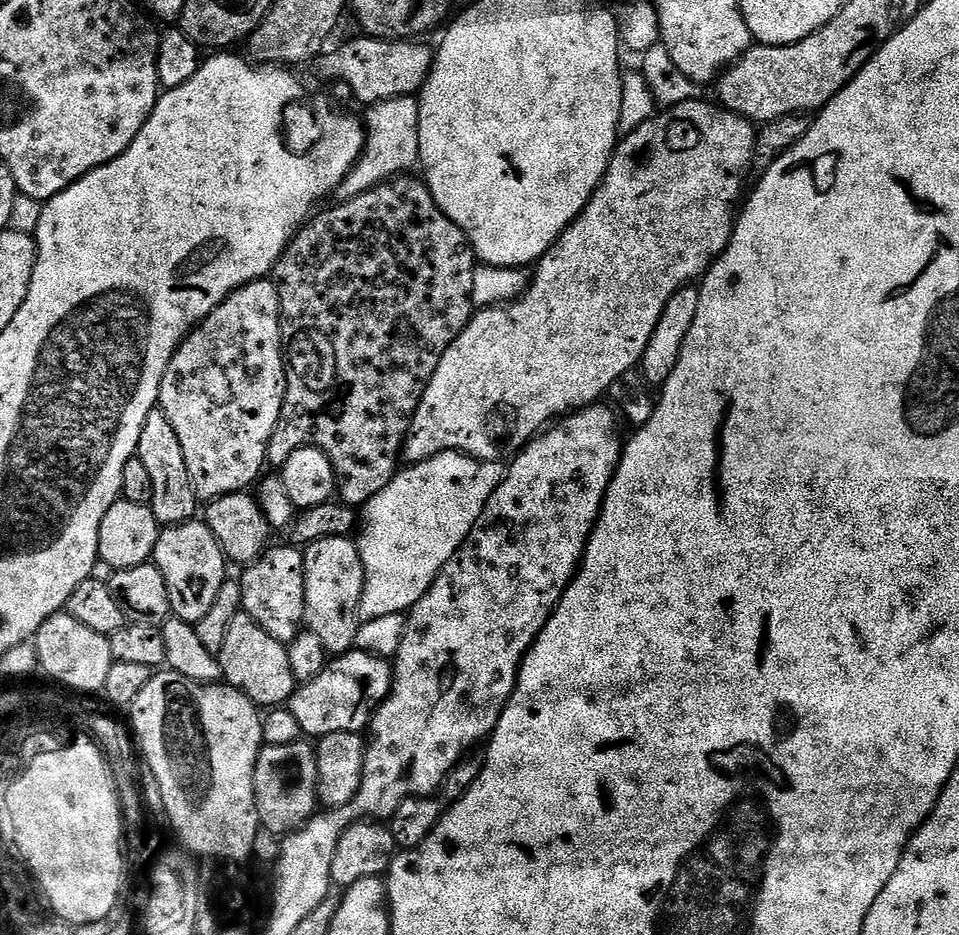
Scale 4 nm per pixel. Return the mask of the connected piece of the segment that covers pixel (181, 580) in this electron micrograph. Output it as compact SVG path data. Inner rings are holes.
M193 518L184 524L173 524L161 531L152 560L158 570L162 570L162 578L166 578L166 590L170 594L171 615L177 620L185 620L187 624L196 624L206 618L210 606L214 606L214 598L218 598L218 590L222 590L226 579L224 564L226 557L218 538L208 528L207 523Z

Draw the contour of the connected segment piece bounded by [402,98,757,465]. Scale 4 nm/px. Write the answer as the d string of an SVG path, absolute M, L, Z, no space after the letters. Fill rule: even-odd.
M701 98L674 105L623 137L616 145L612 161L608 163L604 180L596 187L596 192L582 210L582 214L557 238L555 246L535 265L536 277L531 277L528 287L515 300L499 306L485 307L473 315L472 321L464 327L462 334L458 334L456 341L446 350L442 362L438 362L438 370L434 370L434 378L430 378L416 412L412 415L402 449L403 459L408 459L409 465L423 464L431 456L453 450L462 452L471 459L473 456L476 459L473 461L476 462L503 461L504 455L507 457L525 448L557 418L563 418L597 403L601 399L600 395L611 384L619 385L627 373L643 361L646 346L658 326L658 318L662 318L662 310L666 310L666 302L670 302L670 298L674 298L678 290L695 285L706 275L708 267L726 250L738 215L738 205L742 200L740 191L744 188L744 175L752 168L752 153L756 150L757 134L753 121L728 111L719 103L707 104L706 100Z

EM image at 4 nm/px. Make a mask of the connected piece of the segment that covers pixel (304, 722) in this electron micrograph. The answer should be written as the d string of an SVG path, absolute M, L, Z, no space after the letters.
M353 650L329 659L328 665L310 682L300 684L286 707L298 718L301 733L319 738L339 732L363 733L392 686L392 664L385 657Z

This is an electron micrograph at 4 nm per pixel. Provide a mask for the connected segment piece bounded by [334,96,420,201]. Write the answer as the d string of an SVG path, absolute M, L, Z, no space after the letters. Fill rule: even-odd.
M416 96L390 98L386 102L378 102L367 109L368 117L363 117L364 148L356 165L346 174L344 180L336 187L334 196L337 201L358 198L358 194L366 194L366 190L377 188L385 180L391 180L407 173L408 168L416 168L420 159L418 146L418 114L420 102Z

